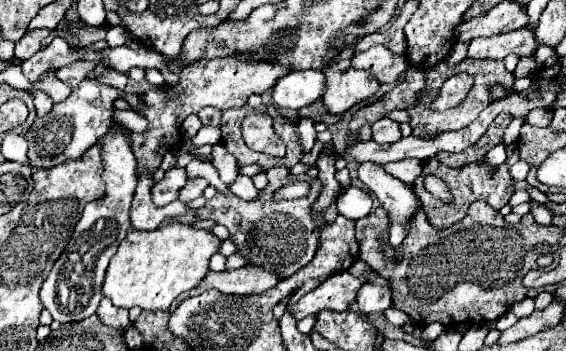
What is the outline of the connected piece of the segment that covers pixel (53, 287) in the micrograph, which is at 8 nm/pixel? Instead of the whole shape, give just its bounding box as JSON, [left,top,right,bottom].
[41,121,137,323]

